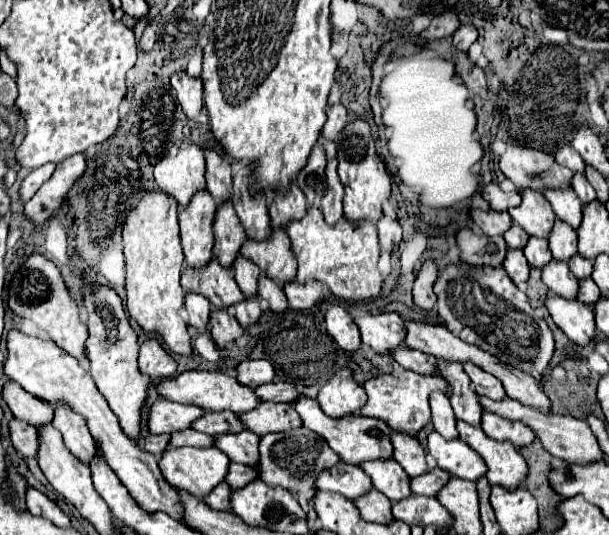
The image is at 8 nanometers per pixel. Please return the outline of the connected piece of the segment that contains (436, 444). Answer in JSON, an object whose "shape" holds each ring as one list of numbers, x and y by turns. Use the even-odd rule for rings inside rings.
{"shape":[[431,432,427,452,437,460,437,466,451,476,475,482,487,474,487,464,483,458,463,444,463,440,445,440,441,434]]}

